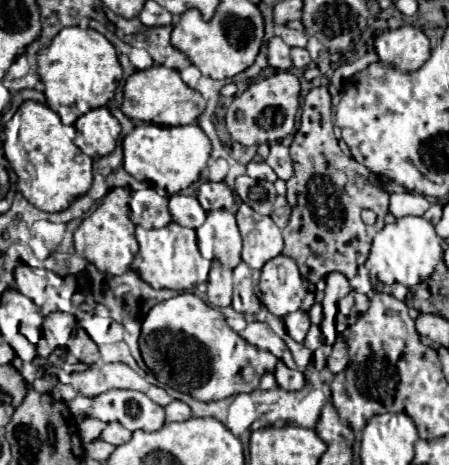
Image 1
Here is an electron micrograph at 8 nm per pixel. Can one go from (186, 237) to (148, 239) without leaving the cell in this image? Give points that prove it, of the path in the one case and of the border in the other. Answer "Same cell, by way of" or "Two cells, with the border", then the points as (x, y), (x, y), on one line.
Same cell, by way of (171, 237), (154, 234)

